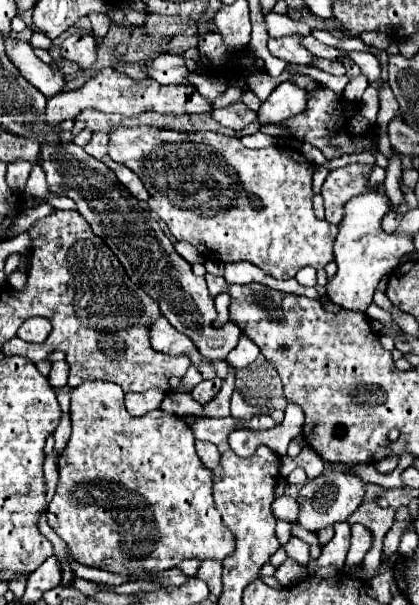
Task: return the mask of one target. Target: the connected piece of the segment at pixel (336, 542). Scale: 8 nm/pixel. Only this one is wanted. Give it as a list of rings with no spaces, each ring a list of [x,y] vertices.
[[[336,523],[334,539],[322,547],[322,555],[308,563],[308,573],[318,577],[332,577],[342,571],[342,553],[350,547],[350,525]]]

